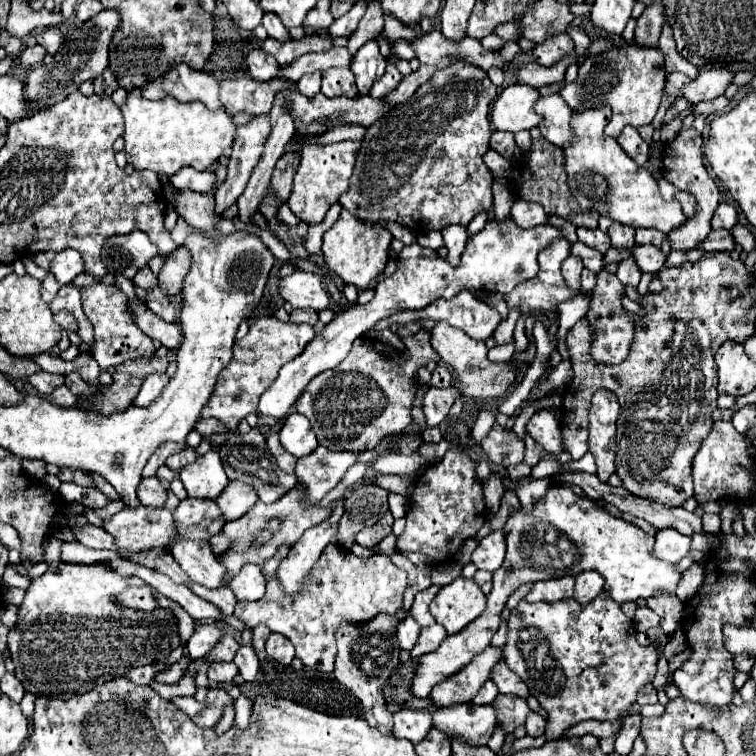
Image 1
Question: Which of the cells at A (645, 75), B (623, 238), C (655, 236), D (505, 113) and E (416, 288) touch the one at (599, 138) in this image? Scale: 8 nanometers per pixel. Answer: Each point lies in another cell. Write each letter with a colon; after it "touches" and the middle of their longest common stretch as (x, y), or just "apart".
A: touches (605, 123)
B: touches (618, 222)
C: touches (651, 227)
D: apart
E: apart

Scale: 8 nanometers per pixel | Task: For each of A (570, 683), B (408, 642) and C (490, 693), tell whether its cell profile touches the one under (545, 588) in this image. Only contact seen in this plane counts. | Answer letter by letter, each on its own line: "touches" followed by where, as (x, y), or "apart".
A: touches (547, 602)
B: apart
C: apart

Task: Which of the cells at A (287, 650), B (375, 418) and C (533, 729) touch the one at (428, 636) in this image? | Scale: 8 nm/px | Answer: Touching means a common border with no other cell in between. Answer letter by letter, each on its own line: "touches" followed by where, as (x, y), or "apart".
A: apart
B: apart
C: apart

